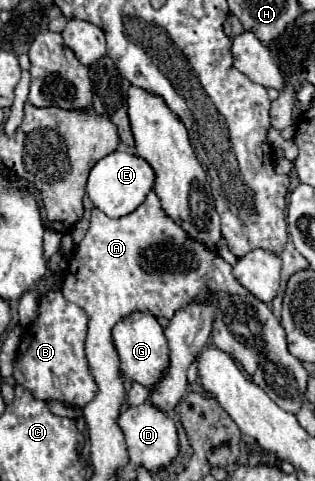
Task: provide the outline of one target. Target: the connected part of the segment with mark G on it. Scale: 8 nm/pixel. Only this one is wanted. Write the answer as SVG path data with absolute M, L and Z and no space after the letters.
M146 311L130 313L128 317L124 317L114 325L112 339L120 355L120 371L126 379L142 383L150 389L164 375L164 369L168 365L168 345L166 345L164 331L152 313Z

